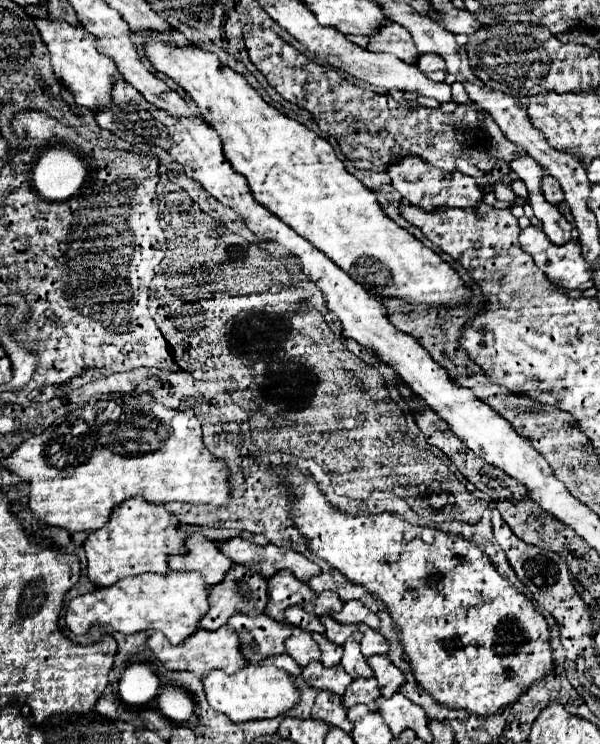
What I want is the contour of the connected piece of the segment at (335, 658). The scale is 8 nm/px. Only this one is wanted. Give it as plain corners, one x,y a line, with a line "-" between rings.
314,635
316,643
320,645
320,651
322,651
322,663
326,667
334,667
340,663
340,657
342,657
342,647
336,645
336,643
330,643
326,637
322,635

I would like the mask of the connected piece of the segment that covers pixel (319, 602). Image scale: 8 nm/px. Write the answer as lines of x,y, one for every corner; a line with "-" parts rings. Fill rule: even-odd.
322,591
322,593
318,593
316,601
308,603
304,609
310,611
310,613
316,613
316,615
320,617
320,615
328,615
332,609
334,609
334,611
340,611
340,609
342,609
342,601
338,599
336,593
332,593
332,591

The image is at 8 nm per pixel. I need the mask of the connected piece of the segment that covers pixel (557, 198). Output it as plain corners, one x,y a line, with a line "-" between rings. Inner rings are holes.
550,175
544,177
544,187
542,187
542,191
544,191
544,197
546,197
550,203
554,203
554,205
560,205
560,203
564,201
564,193
562,193
560,185
556,185
556,179
550,177

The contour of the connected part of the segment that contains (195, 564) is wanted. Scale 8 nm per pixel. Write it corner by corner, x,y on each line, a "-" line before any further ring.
196,533
186,539
184,553
168,555
168,567
198,571
208,585
214,585
216,581
222,581
224,573
232,567
232,561
220,553
214,541

